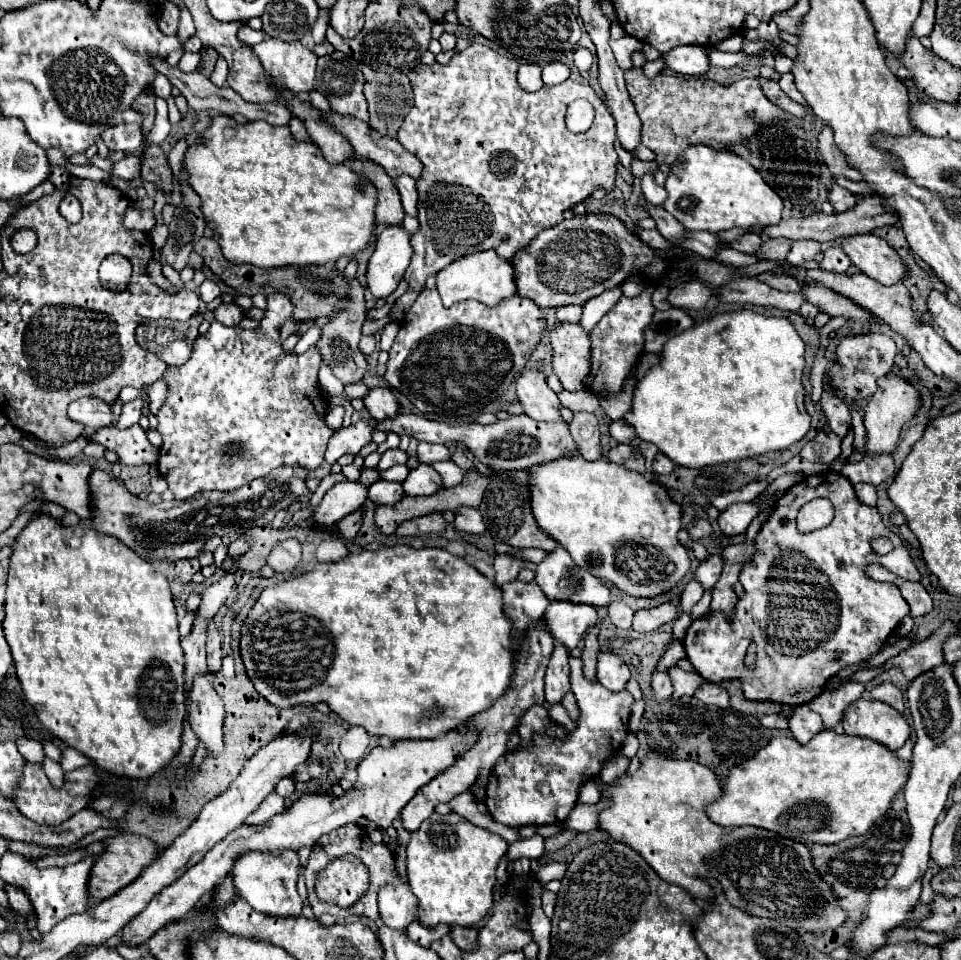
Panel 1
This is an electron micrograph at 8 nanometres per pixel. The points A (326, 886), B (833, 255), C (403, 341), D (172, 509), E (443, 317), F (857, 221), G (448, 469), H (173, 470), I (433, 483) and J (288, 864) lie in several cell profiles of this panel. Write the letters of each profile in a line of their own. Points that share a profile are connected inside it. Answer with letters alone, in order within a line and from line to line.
A
B
C E
D
F
G
H
I
J

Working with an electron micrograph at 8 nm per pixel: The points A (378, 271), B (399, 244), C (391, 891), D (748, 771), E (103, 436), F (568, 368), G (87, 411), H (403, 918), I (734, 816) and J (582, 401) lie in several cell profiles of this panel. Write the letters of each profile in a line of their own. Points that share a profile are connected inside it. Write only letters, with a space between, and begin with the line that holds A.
A B
C H
D I
E
F
G
J

